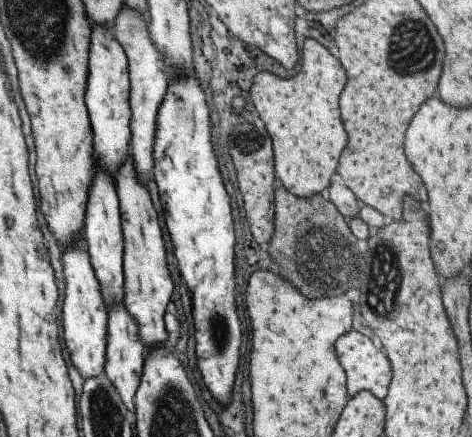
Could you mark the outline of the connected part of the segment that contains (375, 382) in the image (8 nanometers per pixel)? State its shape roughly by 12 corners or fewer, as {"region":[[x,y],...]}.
{"region":[[352,329],[335,340],[347,399],[363,390],[380,400],[389,361]]}

